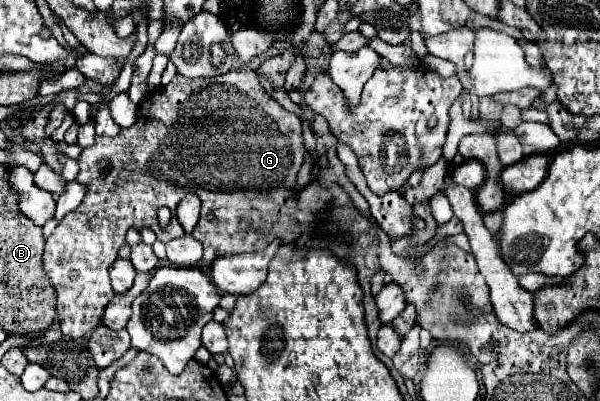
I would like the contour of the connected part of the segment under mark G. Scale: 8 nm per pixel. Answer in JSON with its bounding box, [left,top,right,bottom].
[42,68,326,338]

